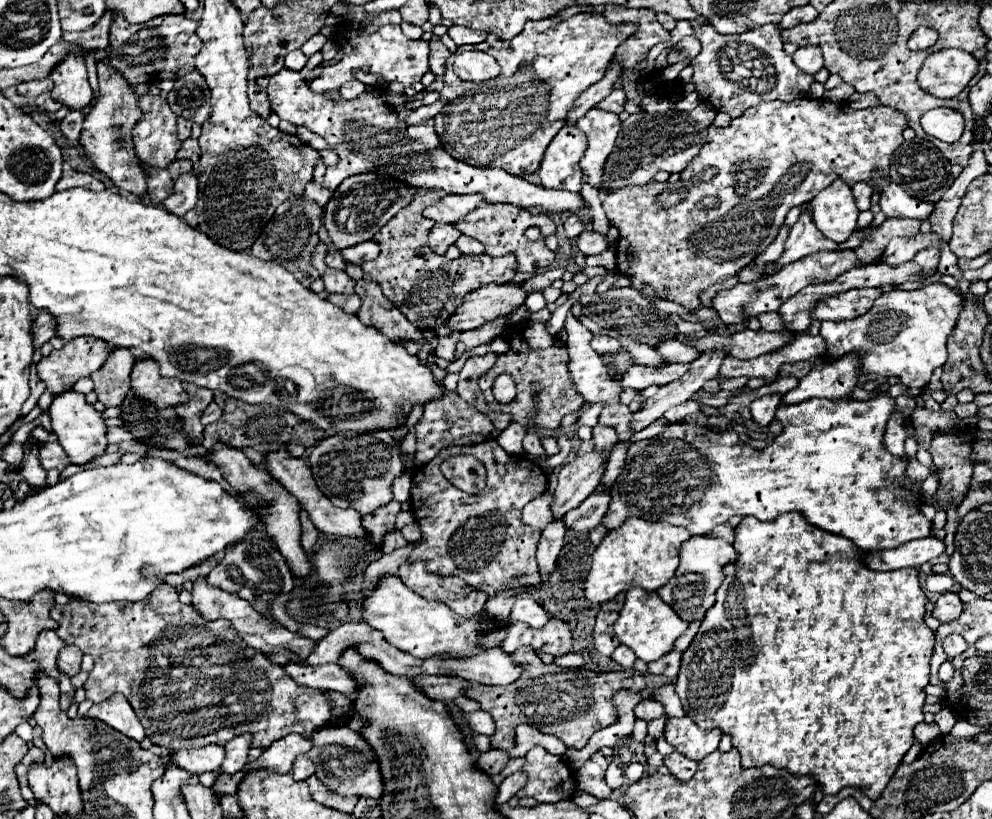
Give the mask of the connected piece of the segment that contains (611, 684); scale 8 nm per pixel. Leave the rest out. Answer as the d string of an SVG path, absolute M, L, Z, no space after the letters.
M518 648L512 654L514 664L520 664L522 674L508 686L484 686L476 682L466 684L464 696L476 700L484 712L496 722L496 732L490 736L492 748L512 750L514 730L518 724L528 724L544 734L560 738L568 748L584 748L590 736L613 724L612 694L624 688L640 692L646 687L644 678L633 669L622 672L592 672L584 668L560 668L544 664L532 648Z

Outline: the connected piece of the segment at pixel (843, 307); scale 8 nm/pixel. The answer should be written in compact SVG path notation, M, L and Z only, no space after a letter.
M860 288L848 290L836 296L828 296L816 302L812 310L814 320L852 320L866 314L874 300L880 296L880 288Z

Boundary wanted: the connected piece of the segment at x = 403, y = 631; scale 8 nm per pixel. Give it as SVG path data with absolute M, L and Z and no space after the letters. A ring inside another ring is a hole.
M384 576L384 580L380 580L376 588L364 598L362 620L372 628L380 630L392 646L418 658L434 654L468 656L472 652L496 648L508 632L508 628L504 628L504 632L488 632L488 636L480 636L476 632L476 624L480 624L478 616L474 616L472 620L458 618L456 612L452 612L444 602L422 598L420 594L412 592L398 576ZM478 640L482 642L480 646L476 644Z

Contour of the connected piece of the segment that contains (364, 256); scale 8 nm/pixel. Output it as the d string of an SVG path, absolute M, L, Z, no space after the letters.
M368 240L368 242L362 242L358 246L350 246L350 248L344 248L342 250L342 256L346 262L350 264L356 264L356 266L362 266L364 262L368 260L374 260L380 252L380 246L374 242L374 240Z

